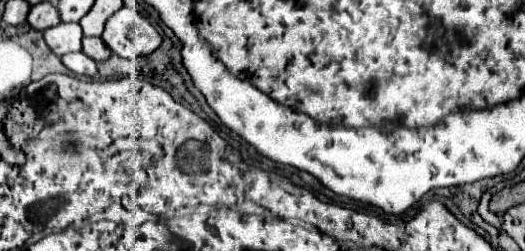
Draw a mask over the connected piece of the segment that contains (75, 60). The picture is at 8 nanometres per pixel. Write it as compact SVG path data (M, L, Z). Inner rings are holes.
M81 51L79 53L67 53L61 57L61 61L69 71L73 71L77 75L87 75L87 77L97 75L97 63Z

